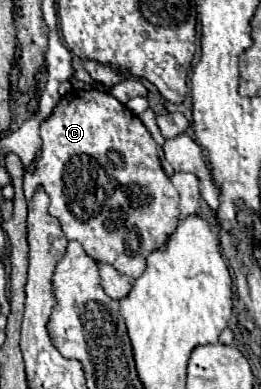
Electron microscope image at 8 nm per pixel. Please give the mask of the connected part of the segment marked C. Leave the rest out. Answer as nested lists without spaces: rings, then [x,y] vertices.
[[[71,89],[63,95],[53,113],[41,123],[41,139],[43,153],[37,169],[25,173],[25,199],[29,201],[35,189],[43,187],[51,199],[49,215],[59,221],[69,241],[79,241],[87,255],[99,263],[101,287],[111,299],[121,301],[131,291],[131,279],[141,277],[145,271],[147,255],[165,249],[165,241],[179,223],[179,193],[161,167],[155,141],[137,115],[111,93],[97,89]]]

